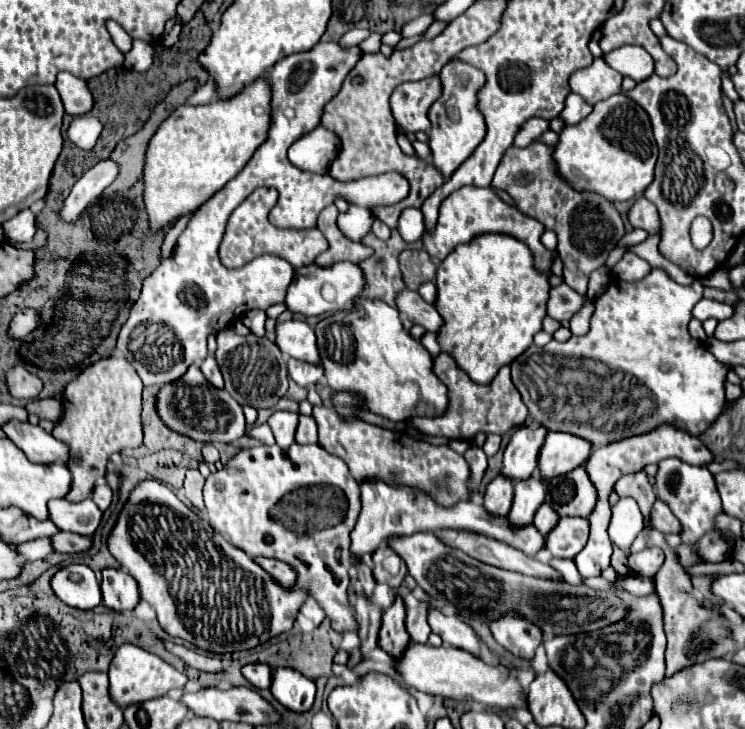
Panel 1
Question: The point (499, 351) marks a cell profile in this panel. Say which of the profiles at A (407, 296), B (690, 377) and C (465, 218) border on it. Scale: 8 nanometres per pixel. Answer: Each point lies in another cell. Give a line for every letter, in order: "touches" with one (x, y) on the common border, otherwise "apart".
A: touches (440, 316)
B: touches (519, 354)
C: touches (499, 235)

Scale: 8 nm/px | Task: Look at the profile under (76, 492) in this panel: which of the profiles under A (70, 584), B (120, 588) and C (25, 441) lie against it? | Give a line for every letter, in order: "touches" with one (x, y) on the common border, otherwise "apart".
A: apart
B: apart
C: touches (65, 443)

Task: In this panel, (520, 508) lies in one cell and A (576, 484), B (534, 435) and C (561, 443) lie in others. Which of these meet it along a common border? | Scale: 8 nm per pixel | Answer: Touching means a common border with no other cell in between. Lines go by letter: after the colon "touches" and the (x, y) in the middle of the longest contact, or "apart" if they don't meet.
A: touches (547, 491)
B: touches (526, 479)
C: touches (541, 478)

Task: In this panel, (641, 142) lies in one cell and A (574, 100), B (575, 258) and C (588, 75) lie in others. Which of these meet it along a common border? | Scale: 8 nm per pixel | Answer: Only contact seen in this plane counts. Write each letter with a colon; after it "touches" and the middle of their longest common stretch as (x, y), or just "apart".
A: touches (582, 119)
B: touches (570, 186)
C: touches (607, 98)

